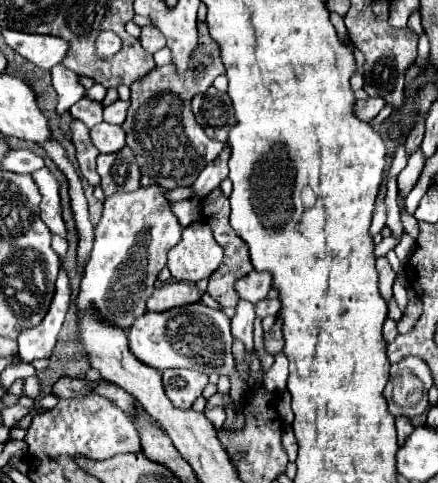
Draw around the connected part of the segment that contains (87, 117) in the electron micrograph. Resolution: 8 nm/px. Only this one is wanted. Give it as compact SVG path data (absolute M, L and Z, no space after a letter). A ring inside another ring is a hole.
M84 96L82 100L78 100L72 108L70 114L78 120L82 120L88 128L96 126L102 122L102 104L96 100L90 100L88 96Z

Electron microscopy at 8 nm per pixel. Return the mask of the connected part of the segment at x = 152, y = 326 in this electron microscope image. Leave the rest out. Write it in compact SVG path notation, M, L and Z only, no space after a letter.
M194 302L194 304L186 304L186 306L178 306L178 308L172 308L172 310L166 310L162 314L158 312L146 312L144 316L136 318L134 324L130 326L128 330L128 346L130 346L130 352L144 364L156 368L158 372L166 370L166 368L192 368L192 370L198 370L202 374L224 374L230 378L232 382L232 402L236 406L242 404L244 396L246 396L246 384L244 380L240 378L240 372L236 370L236 362L234 362L234 356L232 356L232 334L230 334L230 318L226 314L222 314L220 310L214 310L214 308L208 308L206 304L202 302Z

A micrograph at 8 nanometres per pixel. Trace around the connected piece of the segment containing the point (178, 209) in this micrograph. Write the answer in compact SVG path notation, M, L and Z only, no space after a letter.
M198 198L182 200L182 202L172 202L172 212L176 212L176 218L180 224L186 228L198 220L202 220L202 204Z

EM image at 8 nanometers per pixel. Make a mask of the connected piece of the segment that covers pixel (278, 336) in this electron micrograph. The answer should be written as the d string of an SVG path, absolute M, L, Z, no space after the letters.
M278 322L274 324L274 328L264 336L264 344L266 344L266 350L270 354L276 354L282 350L282 332L278 328Z

